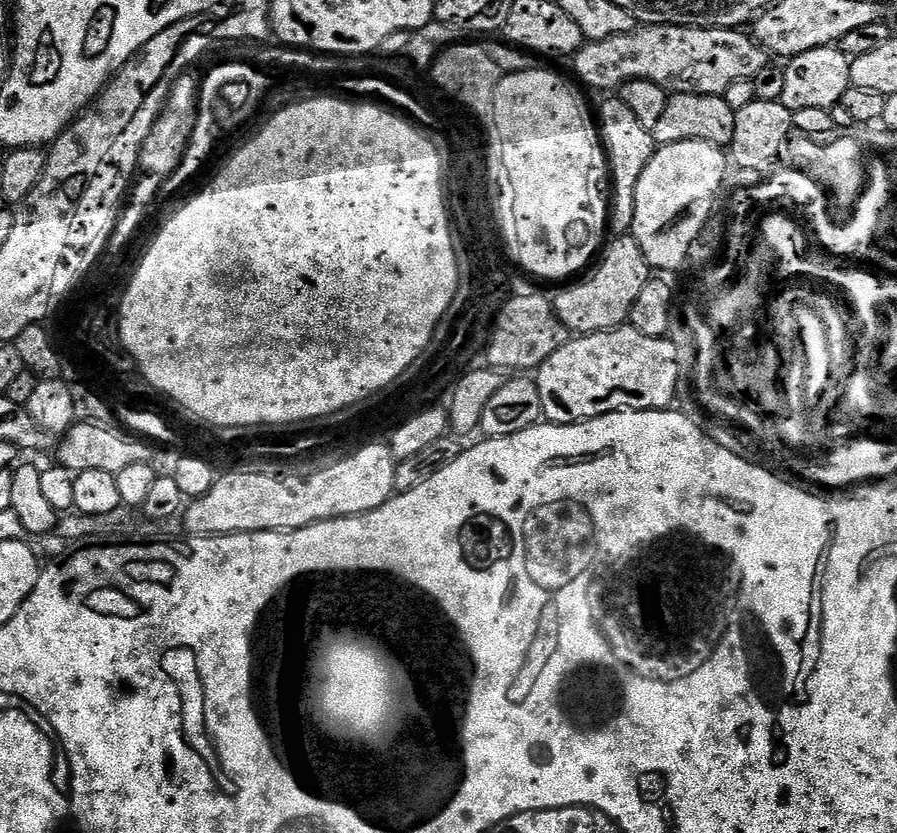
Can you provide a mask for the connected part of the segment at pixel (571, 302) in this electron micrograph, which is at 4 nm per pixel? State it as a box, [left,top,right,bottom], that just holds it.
[554,235,650,333]

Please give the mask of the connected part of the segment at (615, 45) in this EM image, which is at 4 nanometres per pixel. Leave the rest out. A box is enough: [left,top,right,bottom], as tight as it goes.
[576,24,770,96]

